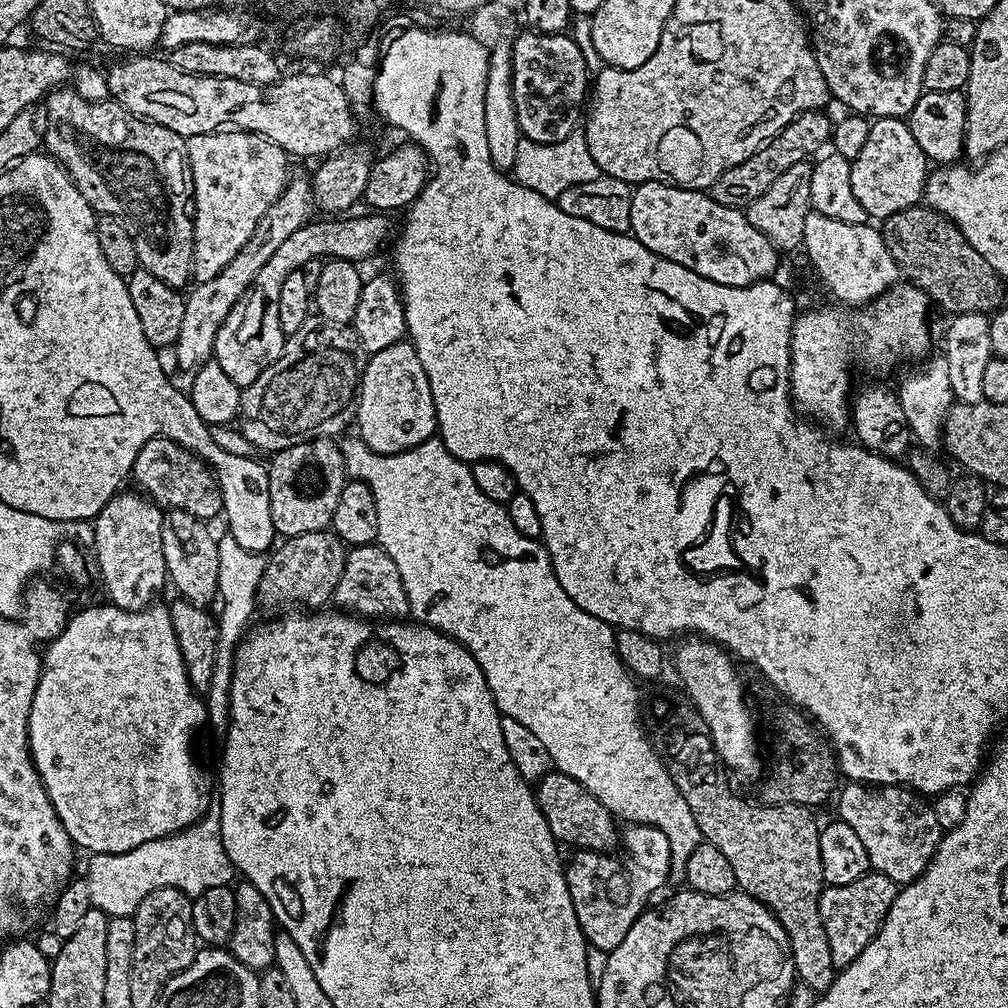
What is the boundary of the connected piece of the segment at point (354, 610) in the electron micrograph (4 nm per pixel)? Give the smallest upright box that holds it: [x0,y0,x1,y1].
[334,543,409,618]

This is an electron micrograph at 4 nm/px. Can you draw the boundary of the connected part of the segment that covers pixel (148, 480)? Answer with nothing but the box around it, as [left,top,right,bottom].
[131,437,223,518]

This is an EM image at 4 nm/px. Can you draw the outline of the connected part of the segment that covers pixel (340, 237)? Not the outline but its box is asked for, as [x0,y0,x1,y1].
[212,215,394,390]

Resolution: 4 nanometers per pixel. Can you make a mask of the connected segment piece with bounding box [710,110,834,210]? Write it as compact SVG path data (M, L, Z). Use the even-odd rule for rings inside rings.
M817 110L798 114L773 140L763 144L754 154L750 154L746 162L730 166L730 170L726 170L726 174L719 176L711 186L710 195L714 198L714 202L731 208L747 209L748 205L754 202L754 198L766 194L766 190L770 190L770 186L774 186L775 180L780 175L786 174L790 166L798 166L798 162L803 160L811 161L821 151L819 148L823 144L825 147L832 139L834 120L826 113L827 111Z

